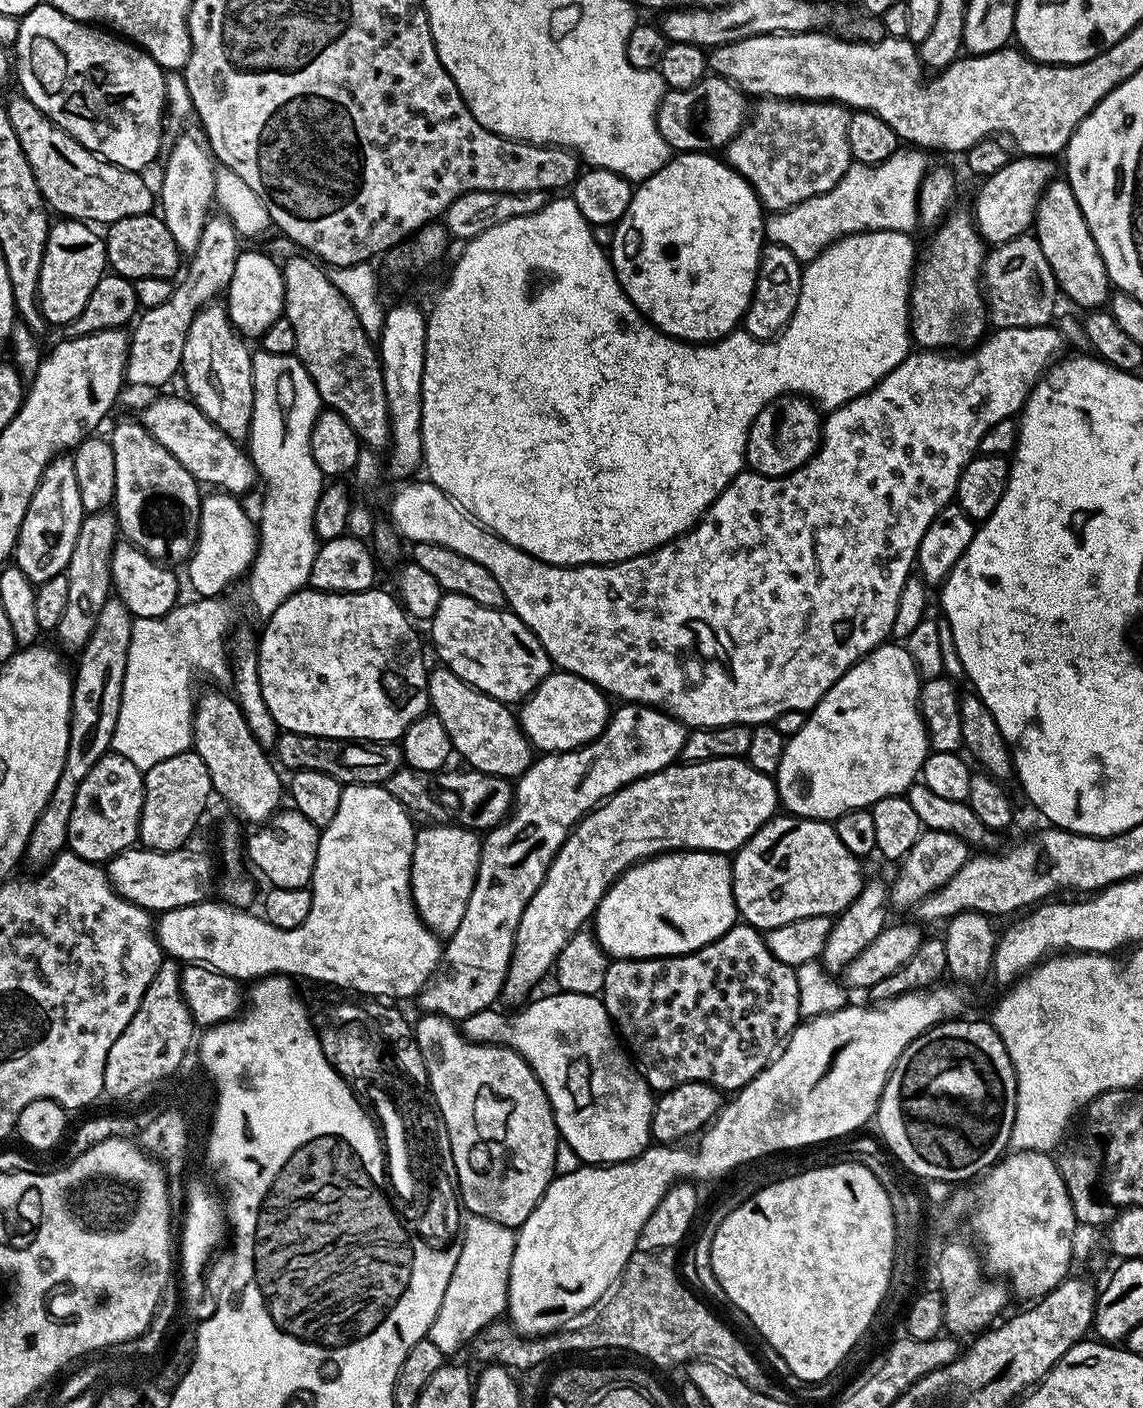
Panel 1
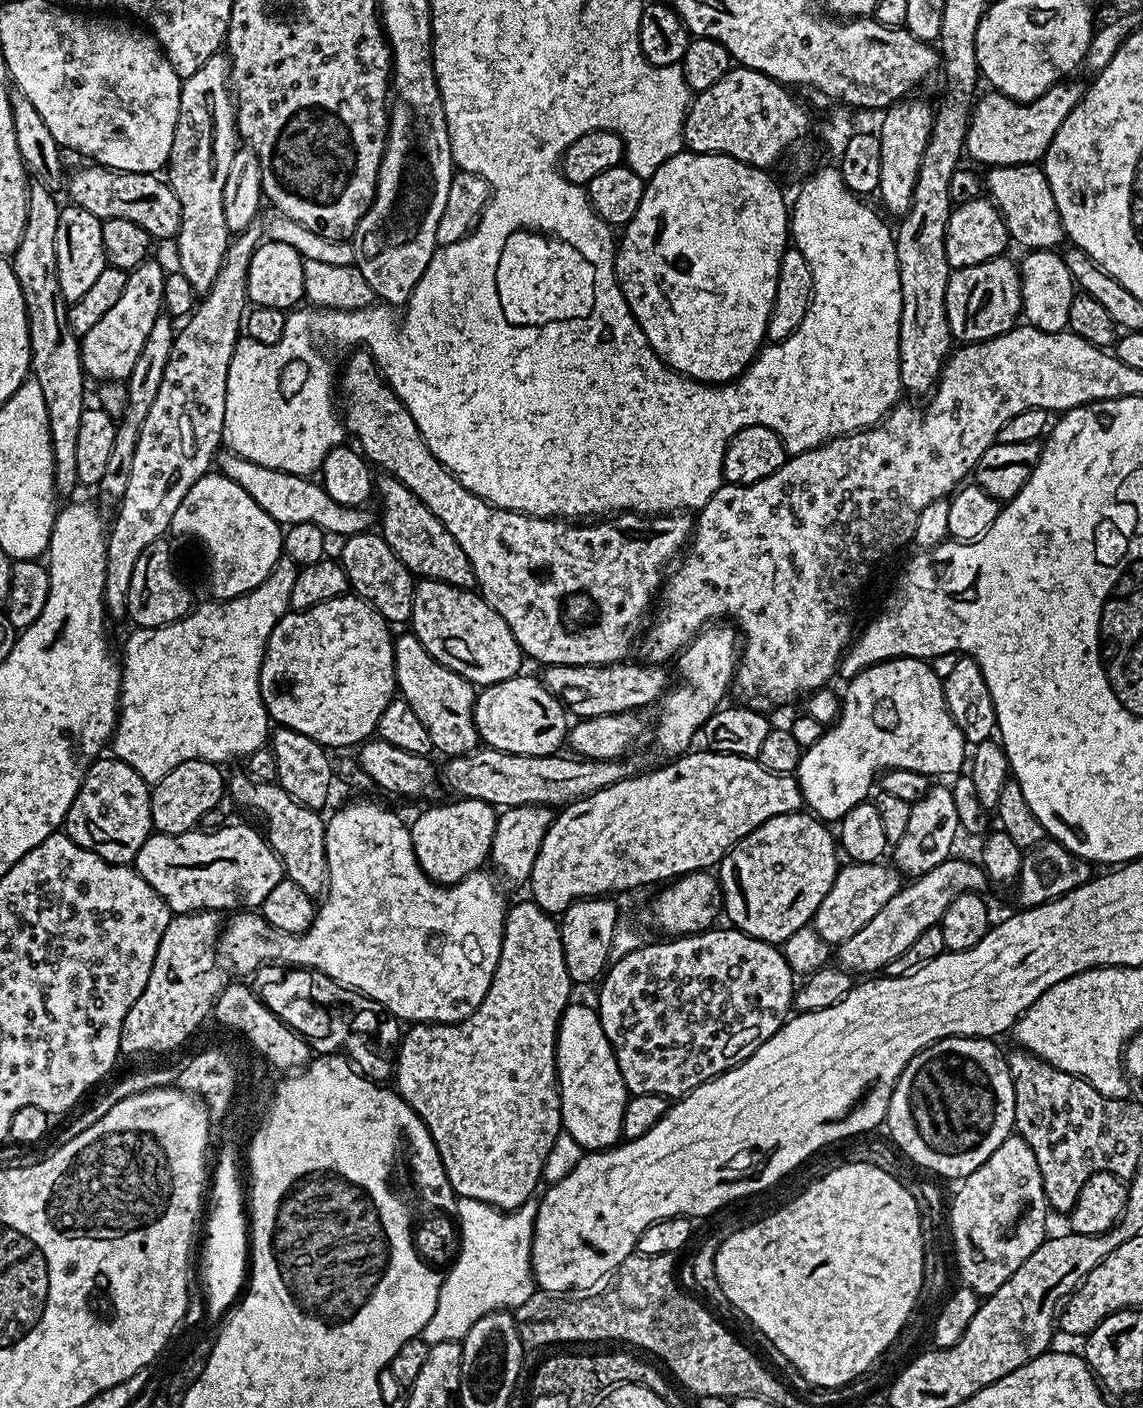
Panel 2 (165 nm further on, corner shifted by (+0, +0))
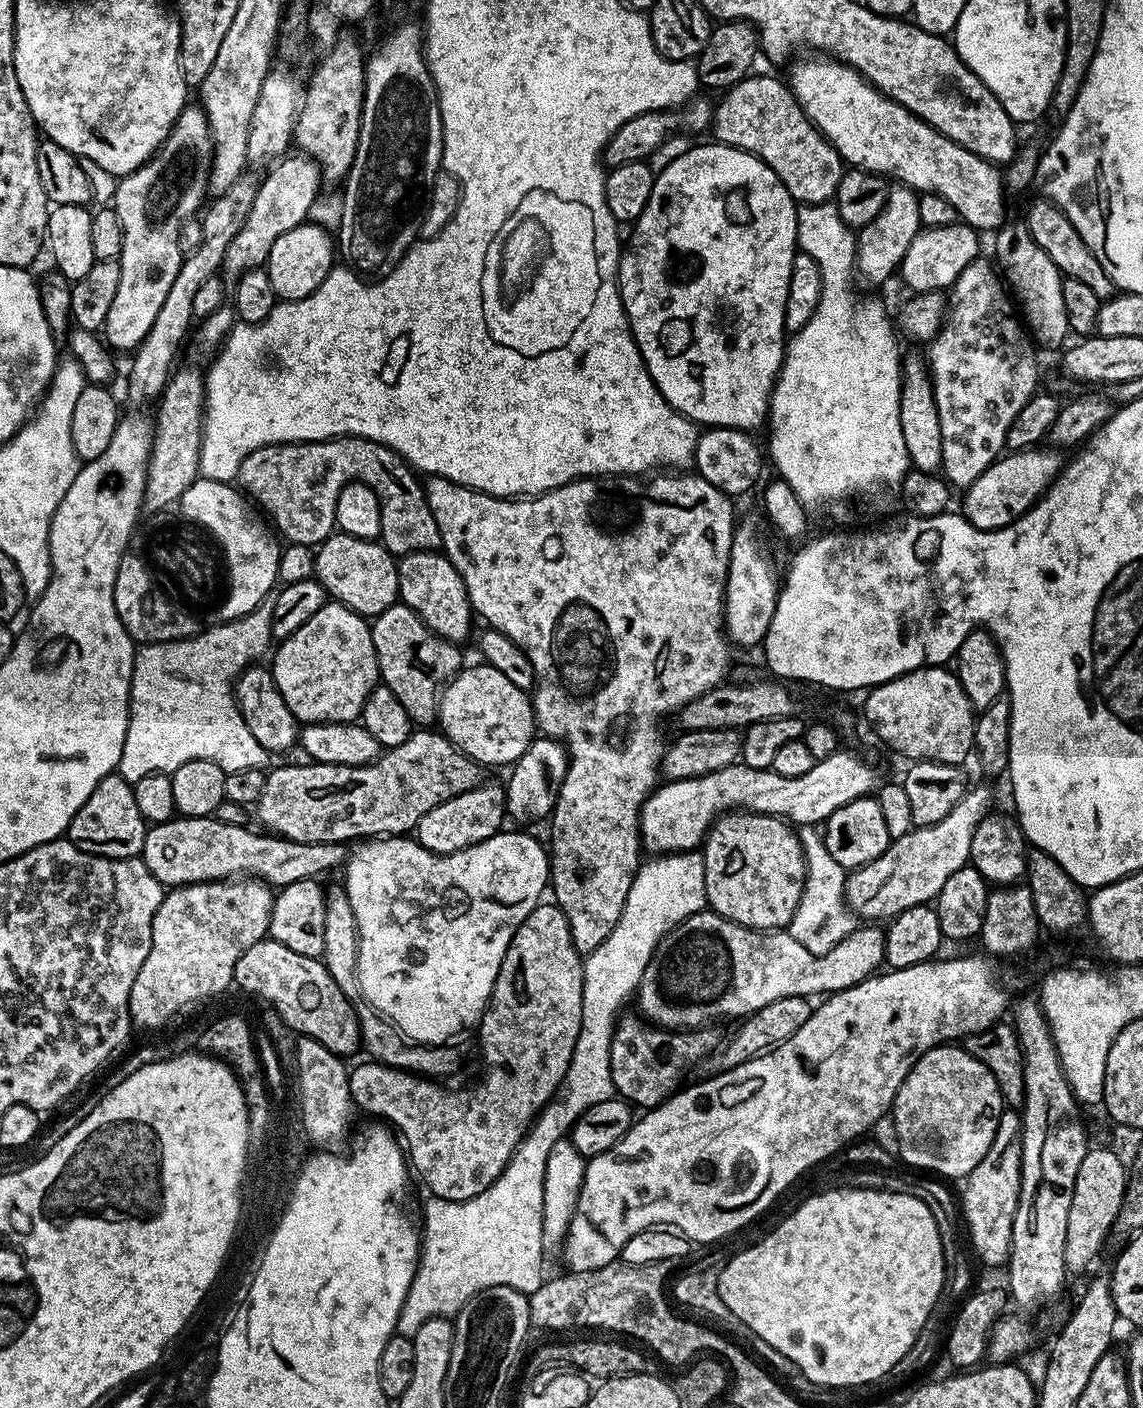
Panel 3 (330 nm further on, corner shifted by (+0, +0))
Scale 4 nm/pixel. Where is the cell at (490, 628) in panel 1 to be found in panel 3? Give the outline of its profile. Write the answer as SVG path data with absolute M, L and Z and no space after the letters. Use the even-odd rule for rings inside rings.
M411 552L398 560L400 570L400 600L410 610L414 610L426 622L431 632L437 632L444 640L461 642L472 632L474 613L468 600L464 579L448 561L448 557L435 552Z

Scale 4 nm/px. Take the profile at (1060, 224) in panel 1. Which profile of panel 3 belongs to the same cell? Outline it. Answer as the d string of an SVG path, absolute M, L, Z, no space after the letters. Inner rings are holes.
M808 54L805 60L800 60L792 68L792 73L786 76L786 83L792 89L792 97L802 106L804 113L810 118L810 122L819 130L822 135L832 143L836 153L840 155L840 159L844 161L845 165L854 168L865 168L867 172L877 172L878 175L885 178L891 178L893 181L906 185L906 187L915 190L917 193L923 194L926 192L933 192L942 198L946 198L946 202L950 202L950 206L954 206L957 217L963 223L969 224L971 228L979 230L981 233L989 234L995 233L997 229L1005 223L1004 218L1004 196L1006 197L1006 185L1001 169L993 164L991 160L984 160L978 154L974 154L970 150L966 150L962 146L958 146L958 142L954 142L950 138L946 138L941 134L937 128L931 128L928 123L922 118L918 118L910 110L906 110L898 102L894 102L888 96L883 96L872 84L869 84L859 72L853 70L850 65L843 64L841 60L834 60L824 54Z

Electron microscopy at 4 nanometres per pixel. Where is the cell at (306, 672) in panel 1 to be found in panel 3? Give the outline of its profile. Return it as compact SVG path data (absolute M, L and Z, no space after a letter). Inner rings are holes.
M325 602L292 636L279 641L280 649L270 663L276 689L286 698L286 706L304 724L347 724L364 711L364 703L380 680L380 667L374 650L371 623L345 604Z

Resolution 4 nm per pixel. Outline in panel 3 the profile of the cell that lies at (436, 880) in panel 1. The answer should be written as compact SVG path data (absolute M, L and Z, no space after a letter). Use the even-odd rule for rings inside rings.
M485 782L466 794L458 794L438 806L434 806L434 810L427 812L416 823L415 839L419 840L420 845L426 850L450 854L490 838L495 832L501 831L505 827L506 792L501 785L500 788L496 784Z

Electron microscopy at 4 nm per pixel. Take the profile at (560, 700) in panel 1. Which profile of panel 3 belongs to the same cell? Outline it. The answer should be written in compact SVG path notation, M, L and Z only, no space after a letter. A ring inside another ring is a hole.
M485 662L478 664L477 668L465 667L453 680L449 680L441 691L438 724L443 735L448 737L448 741L455 748L465 752L477 764L511 766L532 745L533 739L537 735L536 711L532 709L532 701L527 691L514 686L514 683L510 682L501 670L496 670Z

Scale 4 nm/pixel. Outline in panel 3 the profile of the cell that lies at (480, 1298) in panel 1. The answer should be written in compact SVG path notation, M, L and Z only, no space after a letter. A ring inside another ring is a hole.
M703 851L656 854L648 859L641 863L640 869L636 872L634 882L630 886L630 894L626 894L626 902L622 906L622 914L614 930L610 930L602 946L598 946L583 957L582 1026L578 1034L578 1042L574 1046L574 1054L570 1058L570 1066L566 1070L564 1081L560 1083L560 1089L539 1116L532 1121L531 1128L525 1134L523 1142L517 1146L515 1154L502 1170L502 1174L489 1188L482 1190L482 1194L469 1200L443 1200L440 1196L432 1196L425 1202L424 1208L422 1204L420 1263L416 1266L416 1277L412 1279L412 1285L406 1294L406 1302L398 1314L396 1332L399 1335L412 1337L418 1326L422 1326L422 1322L432 1320L435 1316L455 1317L470 1298L474 1298L487 1288L510 1286L514 1290L530 1294L544 1284L546 1249L542 1242L542 1186L546 1178L546 1158L550 1158L550 1150L554 1147L554 1142L565 1139L571 1133L572 1125L587 1108L598 1106L598 1102L613 1099L610 1046L612 1033L616 1030L618 1013L621 1011L619 1008L627 1002L631 992L633 995L639 989L642 974L652 960L652 955L656 953L661 938L688 916L708 908Z

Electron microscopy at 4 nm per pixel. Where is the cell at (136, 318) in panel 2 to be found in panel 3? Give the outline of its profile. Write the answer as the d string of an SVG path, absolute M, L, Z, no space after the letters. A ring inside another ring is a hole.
M185 106L156 153L141 168L117 183L120 185L116 188L114 207L122 222L120 277L118 294L114 294L114 303L110 306L110 314L106 314L106 322L102 329L102 336L108 348L117 353L131 353L139 348L146 334L150 334L150 326L154 326L154 318L158 318L158 310L162 310L162 302L174 283L174 278L178 278L180 263L185 258L180 249L180 228L201 211L205 203L204 195L209 195L210 192L208 174L212 171L212 131L203 107L195 107Z

